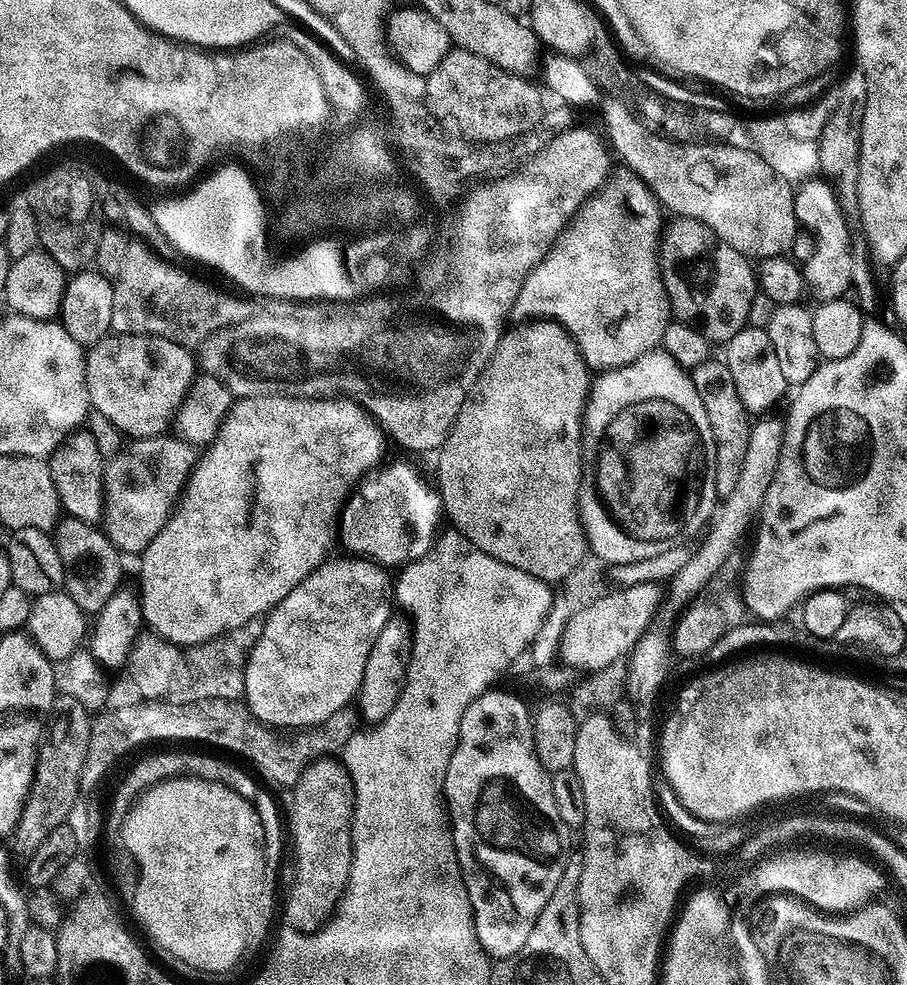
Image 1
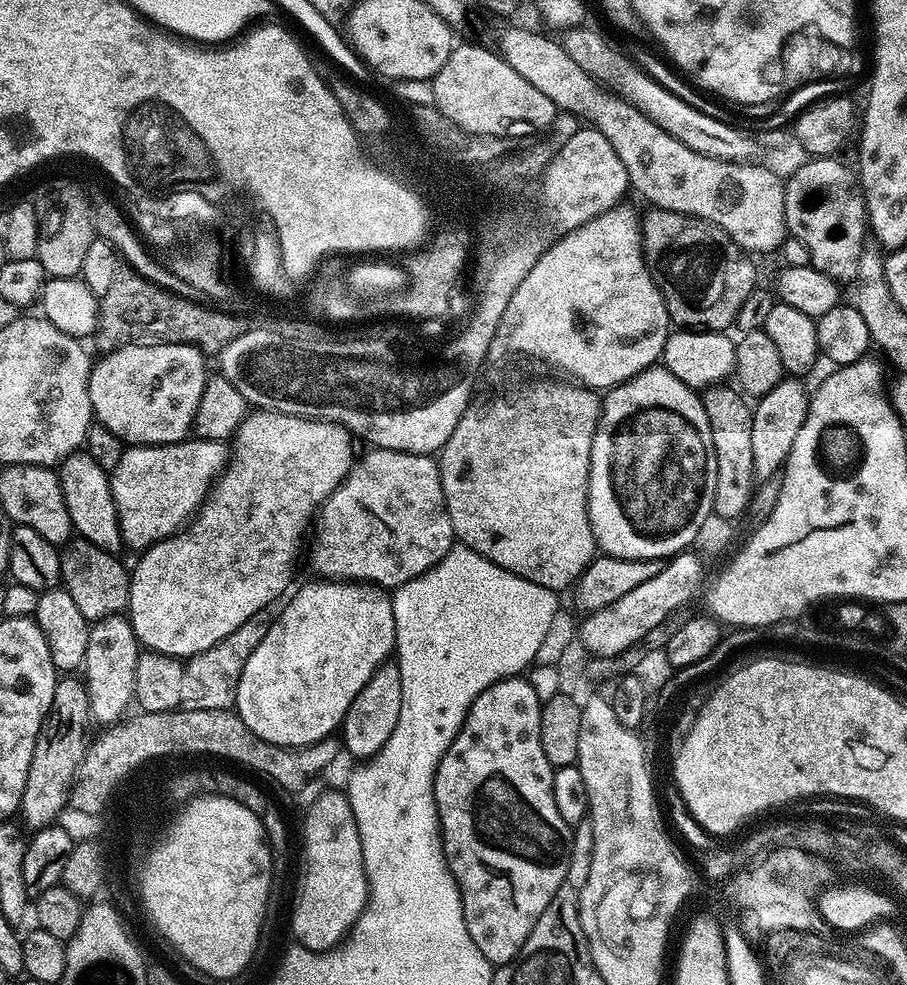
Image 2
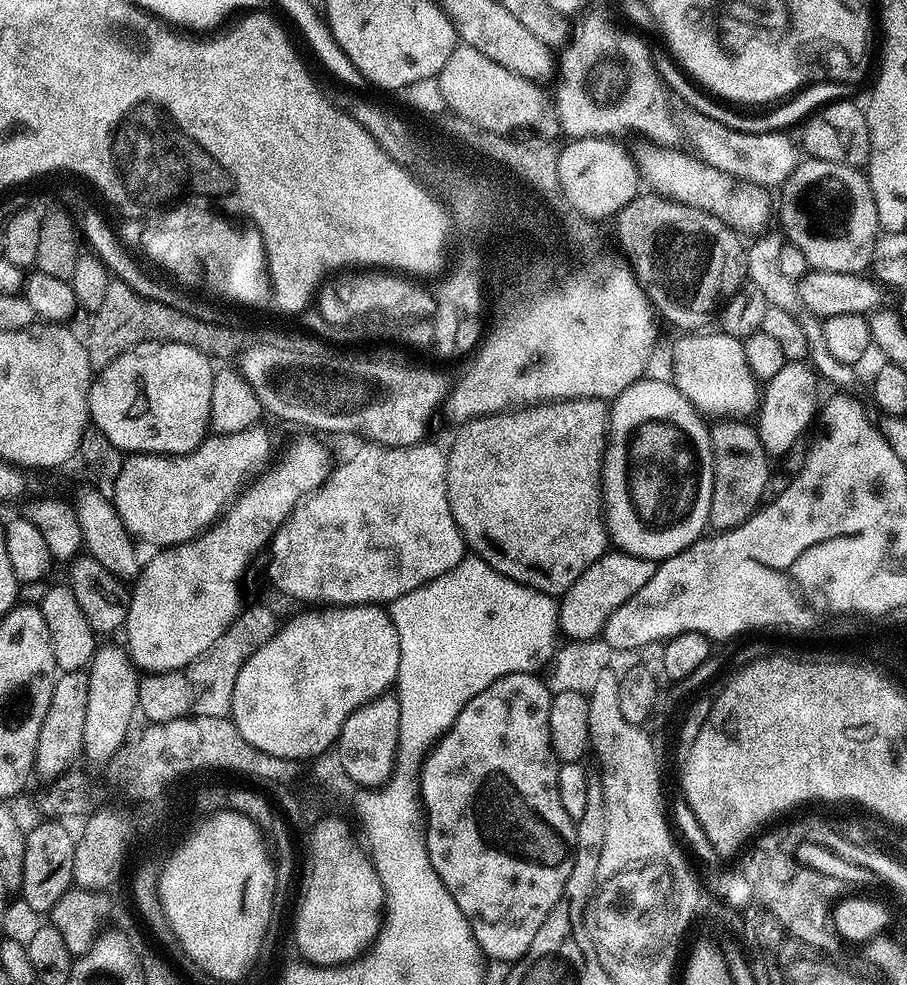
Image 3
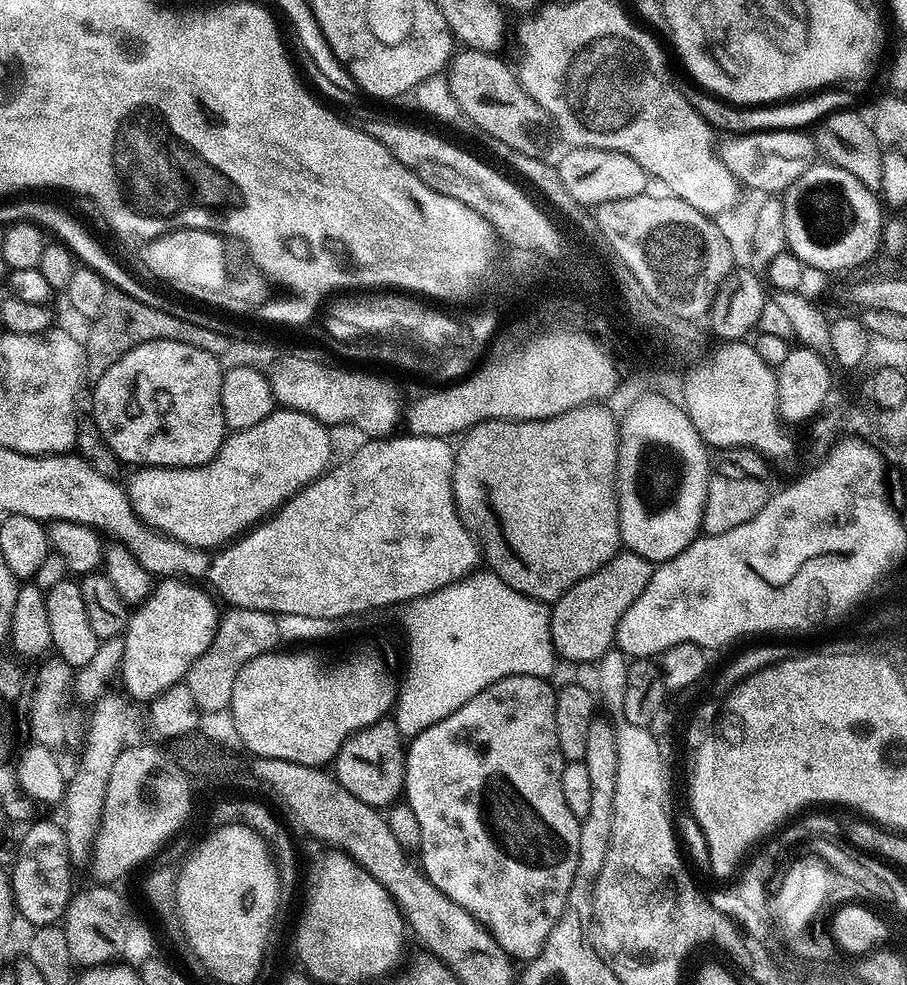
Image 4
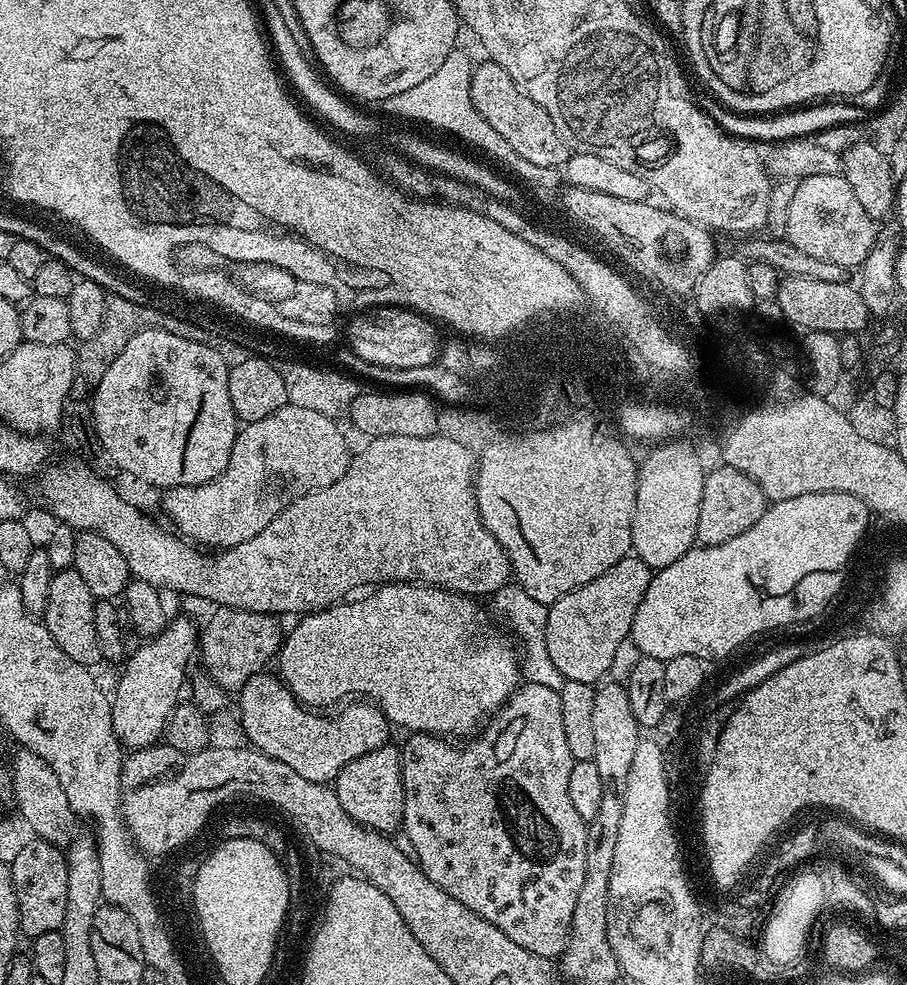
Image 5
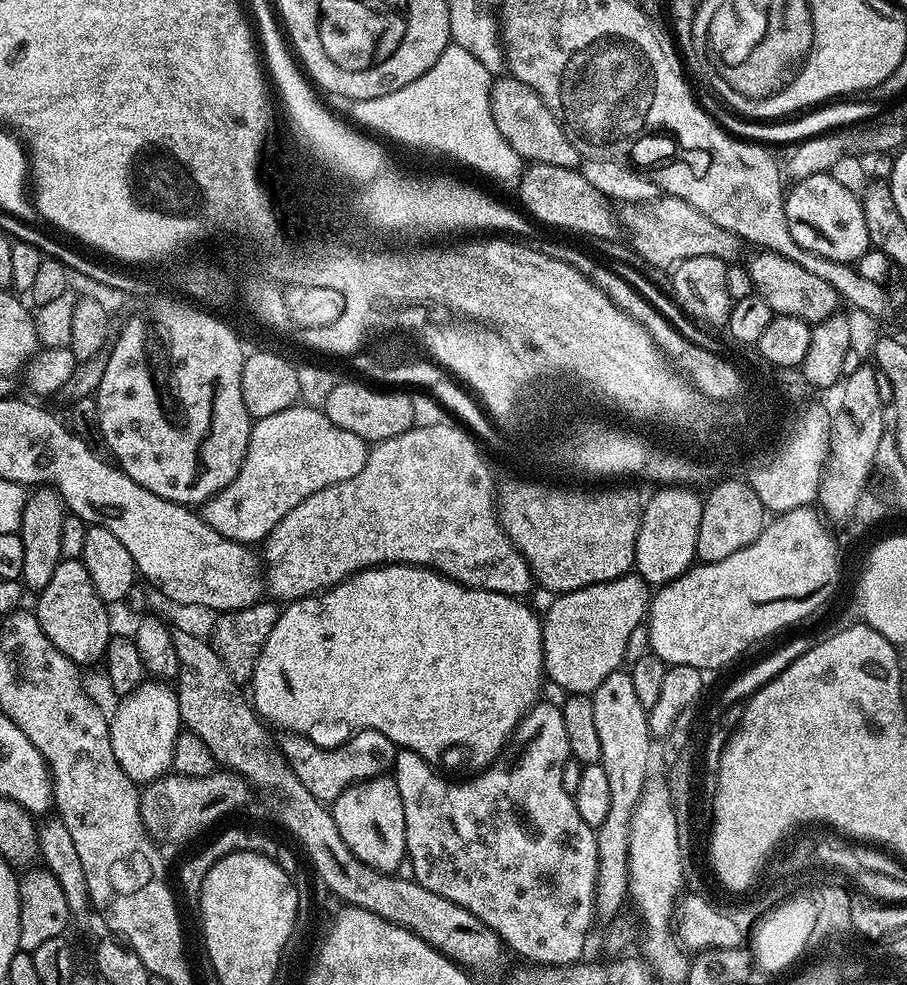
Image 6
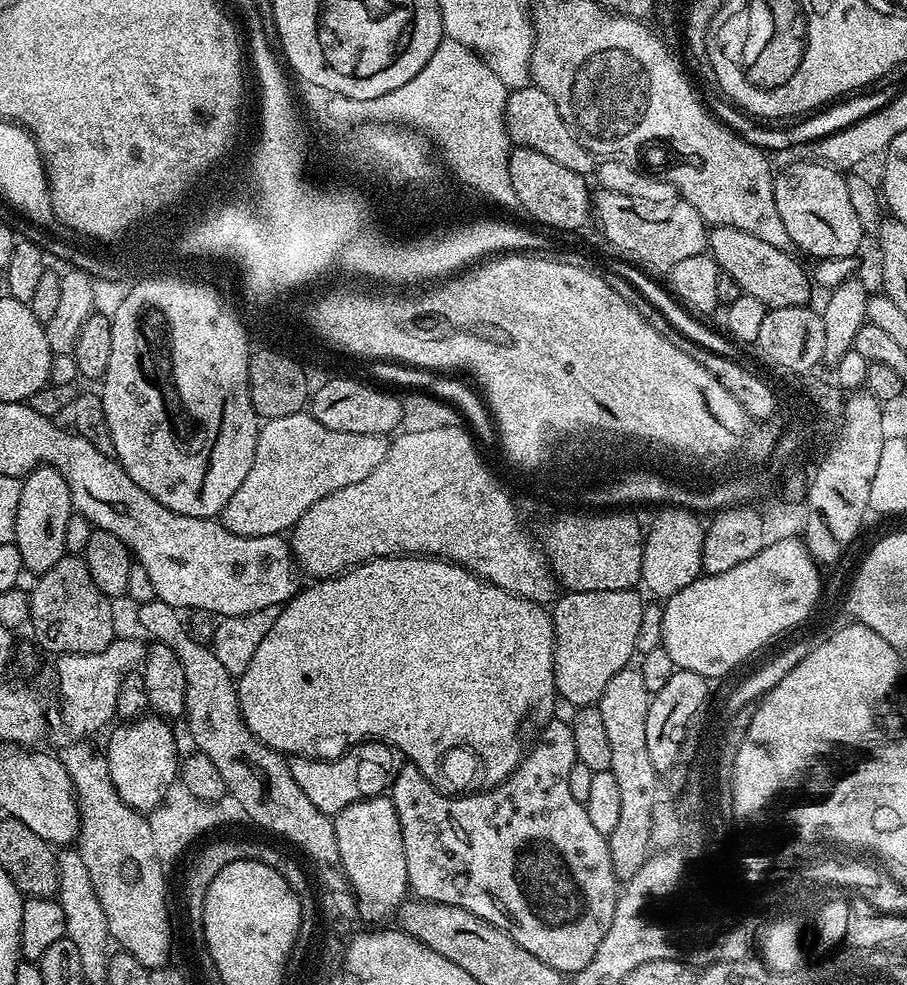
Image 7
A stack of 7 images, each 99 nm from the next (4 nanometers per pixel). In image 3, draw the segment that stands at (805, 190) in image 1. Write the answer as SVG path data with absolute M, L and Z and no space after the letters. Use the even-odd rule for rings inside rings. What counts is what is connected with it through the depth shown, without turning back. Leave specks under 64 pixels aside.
M804 158L778 195L779 227L787 243L805 255L809 269L863 273L864 267L873 263L877 255L876 239L882 236L882 229L878 222L878 206L874 206L874 194L861 169Z

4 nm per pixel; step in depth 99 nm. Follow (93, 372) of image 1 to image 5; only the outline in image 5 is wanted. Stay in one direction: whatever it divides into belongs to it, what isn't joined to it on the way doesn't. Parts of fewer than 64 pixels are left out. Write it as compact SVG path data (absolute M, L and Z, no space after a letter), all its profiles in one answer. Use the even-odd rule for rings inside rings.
M157 328L134 334L122 354L110 362L106 374L102 374L102 382L98 382L90 397L98 444L108 451L109 458L122 471L159 490L209 484L228 469L238 431L234 406L230 406L228 370L218 348L211 343L178 338L178 334Z

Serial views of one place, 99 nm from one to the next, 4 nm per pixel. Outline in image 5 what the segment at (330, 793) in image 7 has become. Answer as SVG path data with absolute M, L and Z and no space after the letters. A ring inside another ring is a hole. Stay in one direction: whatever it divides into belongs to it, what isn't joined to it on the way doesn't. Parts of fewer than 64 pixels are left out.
M261 674L250 678L246 686L238 693L240 699L240 724L248 735L247 743L260 752L264 752L278 762L284 762L303 778L311 782L331 785L343 768L354 758L362 758L362 754L370 754L370 750L378 750L389 743L390 725L382 714L382 710L371 702L348 702L343 705L344 713L337 720L331 720L328 714L317 714L311 708L305 708L297 700L292 691L286 687L279 675Z

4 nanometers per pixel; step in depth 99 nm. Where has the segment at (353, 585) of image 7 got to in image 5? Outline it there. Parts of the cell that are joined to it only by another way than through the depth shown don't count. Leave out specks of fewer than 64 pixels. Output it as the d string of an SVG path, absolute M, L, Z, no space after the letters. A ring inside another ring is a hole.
M381 584L373 587L361 600L348 598L338 604L331 604L320 612L309 612L301 615L300 620L292 629L287 629L278 653L278 675L284 684L296 696L305 708L313 710L328 710L331 704L339 705L349 698L363 698L382 710L389 725L405 728L408 734L427 734L441 738L468 738L473 735L489 718L496 715L513 692L522 683L522 660L518 655L515 643L510 644L506 637L488 630L484 625L484 612L479 608L477 601L471 596L464 596L460 592L448 592L445 588L438 588L431 584Z

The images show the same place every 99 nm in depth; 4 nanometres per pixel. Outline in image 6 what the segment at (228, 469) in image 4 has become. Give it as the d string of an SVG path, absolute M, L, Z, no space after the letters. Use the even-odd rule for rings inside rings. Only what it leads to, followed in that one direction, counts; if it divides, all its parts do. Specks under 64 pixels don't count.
M293 406L278 414L270 414L266 418L255 421L252 425L250 442L246 450L246 458L240 467L240 473L217 496L203 505L204 521L218 534L240 544L256 546L298 506L298 502L306 502L310 494L318 494L326 486L334 486L338 482L346 482L346 478L354 478L362 466L366 466L369 445L358 434L350 434L350 430L342 430L330 422L330 418L319 407Z

